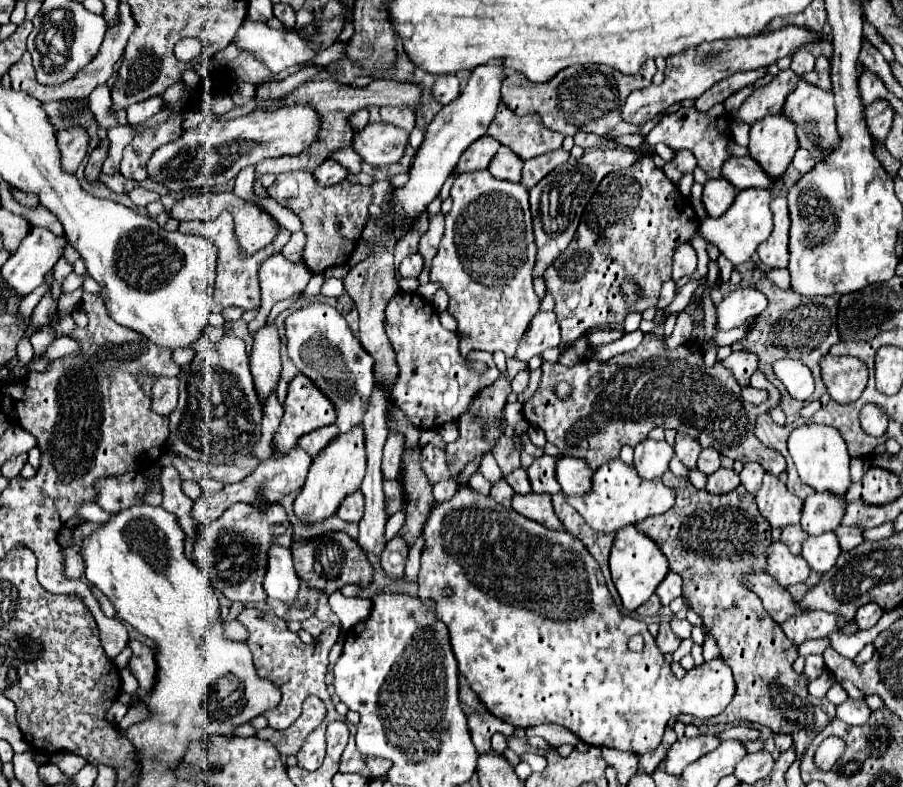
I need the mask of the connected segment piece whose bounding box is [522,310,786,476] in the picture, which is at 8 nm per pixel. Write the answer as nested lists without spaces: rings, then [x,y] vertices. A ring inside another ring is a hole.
[[[658,310],[656,312],[656,328],[652,332],[648,332],[642,340],[642,344],[646,344],[646,348],[640,348],[640,350],[632,350],[632,352],[624,352],[624,354],[618,354],[614,356],[612,360],[608,362],[596,362],[596,360],[580,360],[578,364],[574,366],[564,366],[564,364],[558,364],[558,362],[542,362],[542,382],[536,390],[536,394],[524,404],[522,408],[522,414],[524,418],[532,424],[532,426],[538,426],[544,430],[546,434],[546,440],[556,444],[560,448],[560,452],[564,456],[576,456],[576,458],[584,458],[588,460],[588,464],[592,468],[600,468],[600,464],[606,464],[608,460],[614,460],[618,458],[620,454],[620,448],[624,444],[628,446],[636,446],[640,444],[648,432],[656,426],[662,426],[662,428],[672,428],[676,432],[684,432],[688,436],[692,436],[694,440],[698,440],[702,444],[702,448],[716,448],[722,456],[728,456],[732,460],[742,460],[742,462],[760,462],[766,472],[778,476],[784,472],[786,468],[786,462],[784,462],[784,456],[778,452],[778,450],[770,450],[766,448],[760,440],[756,440],[754,436],[754,422],[758,418],[758,414],[762,412],[768,412],[770,408],[776,408],[780,406],[782,402],[782,396],[780,396],[780,390],[778,388],[772,388],[770,390],[770,400],[764,402],[764,404],[748,404],[740,398],[740,386],[732,374],[732,370],[728,370],[722,360],[716,360],[716,364],[712,368],[708,368],[704,364],[704,354],[702,354],[702,348],[700,344],[684,344],[680,348],[666,348],[666,336],[664,336],[664,326],[662,326],[662,320],[664,320],[664,310]],[[634,372],[634,376],[642,376],[646,378],[646,386],[644,390],[634,390],[632,392],[632,386],[636,384],[636,378],[634,382],[628,380],[628,374]],[[600,374],[602,380],[598,384],[598,388],[590,388],[590,378]],[[558,382],[568,382],[572,392],[568,398],[558,398],[556,396],[556,384]]]

